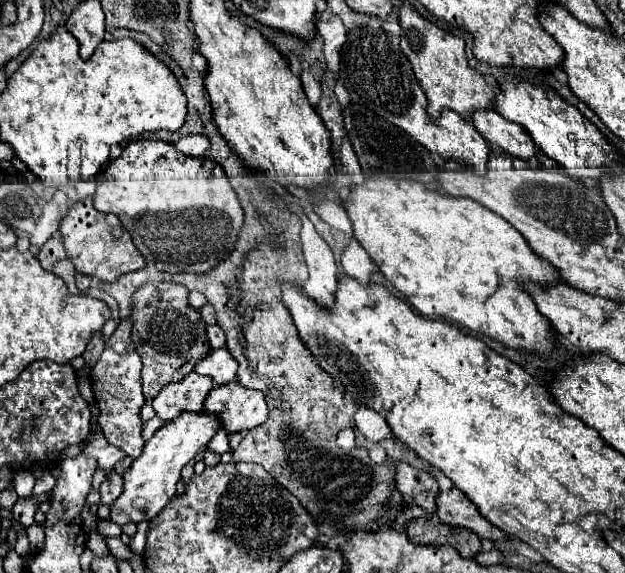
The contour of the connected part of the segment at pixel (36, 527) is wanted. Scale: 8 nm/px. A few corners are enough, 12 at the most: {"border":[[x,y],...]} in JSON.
{"border":[[43,523],[27,527],[31,549],[39,551],[45,537]]}

